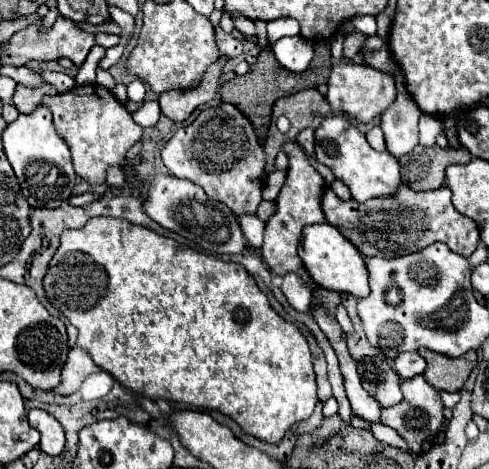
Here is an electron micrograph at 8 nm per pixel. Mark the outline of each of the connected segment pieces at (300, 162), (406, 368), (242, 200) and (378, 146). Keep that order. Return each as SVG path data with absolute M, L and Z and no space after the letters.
M286 142L286 146L282 146L282 152L286 152L288 156L288 170L286 170L286 182L278 194L278 198L274 200L276 204L276 212L270 216L270 220L266 222L266 230L264 230L264 244L260 248L264 262L268 264L268 268L278 274L284 276L288 272L296 272L312 290L314 290L314 282L310 278L310 274L306 274L306 268L302 264L302 260L298 258L298 244L300 244L300 236L302 236L302 228L308 224L318 224L318 222L326 222L324 212L320 208L322 202L322 194L326 190L326 180L324 176L310 164L310 156L304 154L302 146L298 146L298 142Z
M402 352L394 360L394 368L402 380L412 378L414 374L422 374L426 370L426 360L422 356L418 356L416 352Z
M222 102L216 108L206 108L198 118L180 128L162 150L162 160L176 178L190 180L204 188L210 200L226 204L234 214L254 214L262 202L264 152L256 140L248 118L232 104Z
M374 126L374 128L372 128L368 134L366 134L366 138L368 138L368 144L370 144L374 150L378 150L378 152L384 152L384 150L386 150L384 136L382 136L380 126Z

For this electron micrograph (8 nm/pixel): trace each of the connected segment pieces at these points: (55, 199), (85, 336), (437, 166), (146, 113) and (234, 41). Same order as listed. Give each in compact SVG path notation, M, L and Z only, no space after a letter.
M38 106L32 114L20 114L4 130L4 152L20 182L22 194L34 208L58 208L68 200L76 184L76 172L66 142L56 134L52 124L52 112L46 106Z
M90 218L90 222L84 228L78 230L64 230L60 234L60 246L50 262L50 268L44 276L44 292L50 304L60 310L70 324L78 328L78 340L76 346L86 350L92 360L108 374L112 374L120 386L142 394L150 400L172 400L172 402L184 402L196 408L204 410L218 410L226 416L230 416L246 434L252 434L264 442L280 442L280 438L298 422L306 420L318 398L316 398L316 374L312 368L312 354L308 348L306 338L302 332L284 318L280 318L274 308L270 306L268 298L260 288L256 286L254 278L246 272L240 264L228 264L220 258L214 258L210 254L202 254L189 246L179 244L172 238L160 236L154 230L146 226L134 226L122 218Z
M416 146L410 154L400 158L402 182L412 190L436 190L444 186L444 170L450 164L470 162L466 148L440 148L440 146Z
M144 102L144 106L138 112L134 112L132 118L142 128L152 128L152 126L156 126L156 122L160 118L160 104L158 102Z
M220 26L216 28L216 44L220 48L220 54L224 54L224 56L230 56L232 58L232 56L242 54L242 42L238 38L226 34Z

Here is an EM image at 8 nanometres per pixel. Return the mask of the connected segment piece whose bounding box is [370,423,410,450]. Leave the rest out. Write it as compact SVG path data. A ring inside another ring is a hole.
M370 423L370 428L378 440L403 450L410 450L406 441L394 429L380 423Z

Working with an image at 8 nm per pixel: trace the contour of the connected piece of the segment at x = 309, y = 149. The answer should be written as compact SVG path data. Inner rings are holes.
M306 128L306 130L302 130L298 136L296 136L296 140L304 146L304 150L306 150L306 154L314 154L314 128Z

